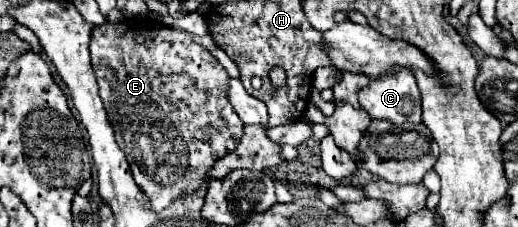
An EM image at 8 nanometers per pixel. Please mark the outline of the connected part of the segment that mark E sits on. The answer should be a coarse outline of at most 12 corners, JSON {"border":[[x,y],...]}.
{"border":[[158,21],[92,29],[100,97],[154,211],[242,121],[230,75]]}

